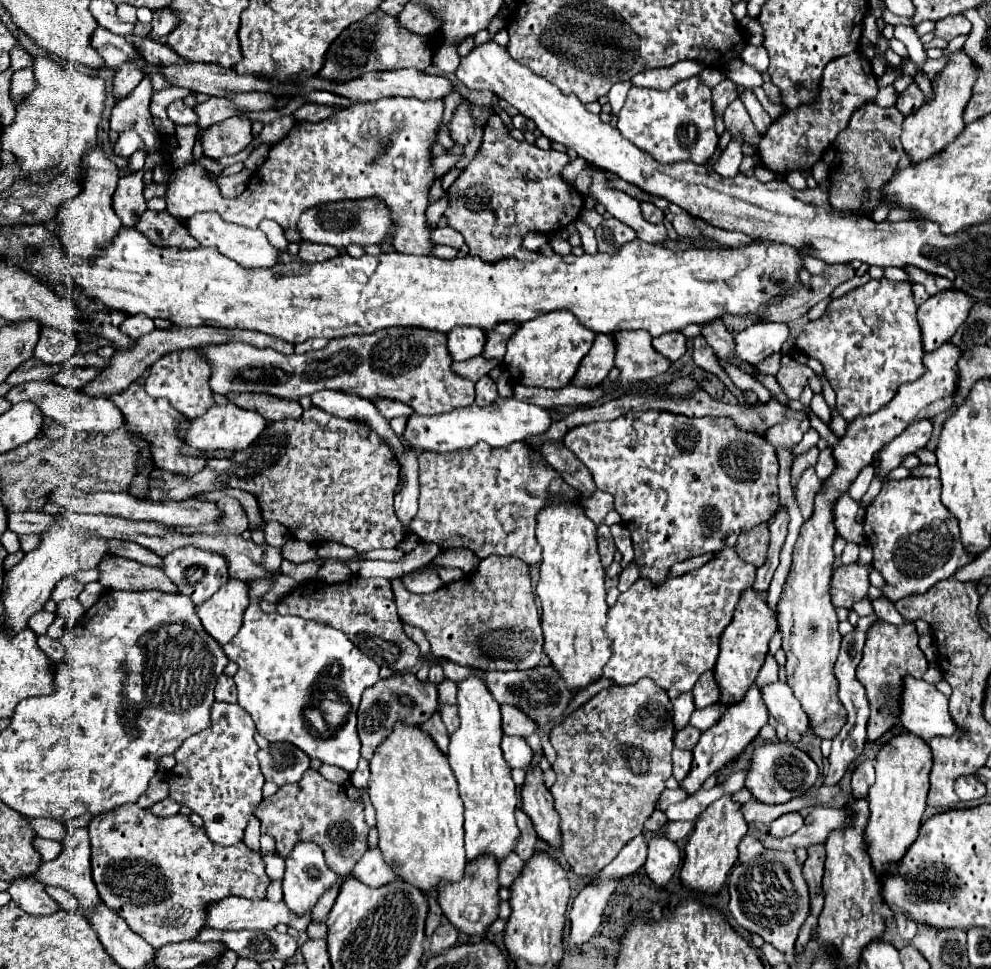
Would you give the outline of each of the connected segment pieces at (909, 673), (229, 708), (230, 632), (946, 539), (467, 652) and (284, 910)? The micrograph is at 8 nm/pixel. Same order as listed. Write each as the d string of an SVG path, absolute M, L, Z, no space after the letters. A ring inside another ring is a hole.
M885 621L875 623L867 631L867 643L863 649L863 659L857 667L857 679L865 687L867 699L869 699L869 721L867 721L867 741L877 741L881 735L885 735L891 727L899 723L901 715L901 691L903 691L903 679L915 677L921 679L927 671L927 659L923 651L917 645L919 635L915 625L889 625Z
M213 703L213 707L211 707L211 727L207 727L201 733L189 737L181 745L181 749L177 749L177 753L175 753L177 765L171 769L171 779L169 779L171 795L169 797L179 801L181 805L193 809L193 813L197 813L205 821L205 831L207 831L207 835L213 843L219 843L219 845L241 843L243 833L245 833L245 825L249 821L249 815L255 811L255 807L263 799L261 787L263 787L265 779L261 777L261 771L259 771L259 765L257 765L255 753L257 753L259 747L253 739L255 731L257 729L253 725L253 719L237 703Z
M229 579L213 597L197 607L205 631L219 643L229 643L241 627L243 611L249 605L249 585Z
M907 477L907 479L891 479L883 483L881 493L869 503L865 509L863 519L863 531L865 541L873 547L873 567L883 575L885 585L881 589L881 595L889 599L891 603L905 599L907 595L925 593L931 589L937 581L951 577L961 565L971 563L973 557L963 553L961 541L957 541L957 521L945 513L941 505L941 481L931 477Z
M489 557L481 561L479 567L465 579L443 585L441 589L437 589L437 593L429 593L429 595L409 593L401 585L401 579L393 579L391 585L395 591L395 603L397 603L399 617L423 629L427 641L431 643L433 655L451 659L459 665L473 665L483 671L533 669L539 665L539 659L543 653L543 633L541 633L539 609L535 605L535 597L531 591L529 567L521 565L521 561L509 559L509 557Z
M227 897L225 901L219 901L217 905L209 907L209 921L207 927L217 927L217 929L275 929L279 923L285 923L287 927L293 927L297 931L305 931L307 925L311 923L311 913L305 915L295 915L285 901L269 901L269 899L245 899L245 897Z

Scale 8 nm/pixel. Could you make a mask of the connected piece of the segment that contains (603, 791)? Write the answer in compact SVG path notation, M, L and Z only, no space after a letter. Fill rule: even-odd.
M641 679L627 687L613 685L599 691L553 729L551 745L557 751L557 761L553 765L557 781L549 791L561 817L563 855L577 875L595 877L617 857L625 847L625 841L643 833L643 823L655 811L655 803L665 789L665 781L671 777L673 735L671 701L667 693L649 679Z

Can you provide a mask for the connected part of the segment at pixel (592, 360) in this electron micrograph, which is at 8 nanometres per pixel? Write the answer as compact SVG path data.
M597 335L597 341L593 343L593 349L589 351L589 357L581 361L573 385L575 387L597 387L601 381L607 379L607 373L613 367L615 359L615 343L611 335Z

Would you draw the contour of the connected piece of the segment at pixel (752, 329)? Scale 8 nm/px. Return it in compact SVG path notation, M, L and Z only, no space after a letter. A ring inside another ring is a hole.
M753 323L737 335L735 355L729 355L725 361L735 365L737 357L739 363L757 365L765 357L779 353L787 337L789 337L789 327L785 323Z

